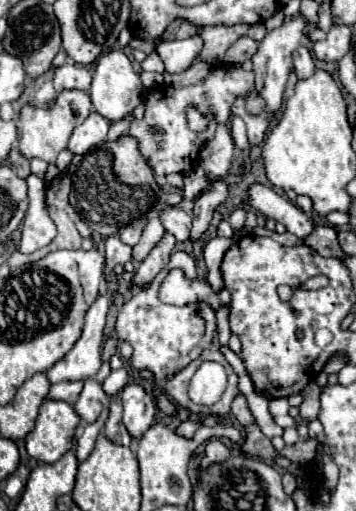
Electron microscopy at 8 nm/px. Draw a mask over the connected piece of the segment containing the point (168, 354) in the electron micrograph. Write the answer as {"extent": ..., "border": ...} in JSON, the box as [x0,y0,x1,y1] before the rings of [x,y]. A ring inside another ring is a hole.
{"extent":[116,252,216,380],"border":[[[174,252],[170,256],[168,266],[144,288],[134,288],[132,296],[122,304],[116,318],[116,334],[120,340],[128,342],[134,348],[130,358],[132,368],[142,370],[148,368],[152,374],[164,374],[170,380],[182,368],[186,368],[192,360],[196,360],[210,344],[216,334],[216,318],[214,310],[204,302],[192,302],[188,306],[170,306],[158,300],[158,288],[168,270],[182,268],[188,278],[196,278],[194,258],[186,252]]]}

